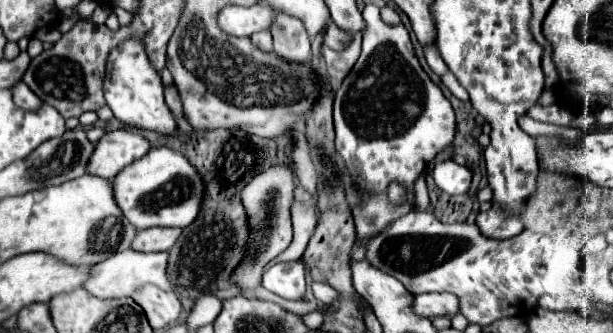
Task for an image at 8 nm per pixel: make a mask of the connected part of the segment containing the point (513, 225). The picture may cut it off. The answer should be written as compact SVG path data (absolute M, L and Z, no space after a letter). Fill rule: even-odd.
M492 206L492 210L478 214L476 224L482 232L482 236L492 240L508 240L512 236L518 236L524 230L522 218L518 220L502 220L502 212Z

